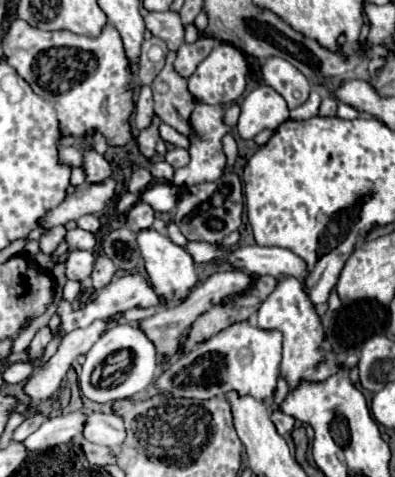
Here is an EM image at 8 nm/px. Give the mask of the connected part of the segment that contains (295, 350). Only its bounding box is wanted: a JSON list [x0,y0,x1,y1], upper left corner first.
[257,277,339,389]

